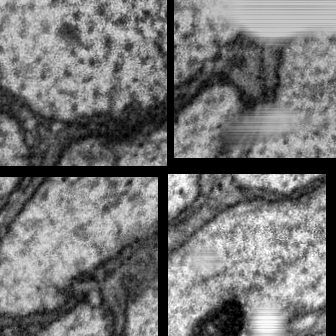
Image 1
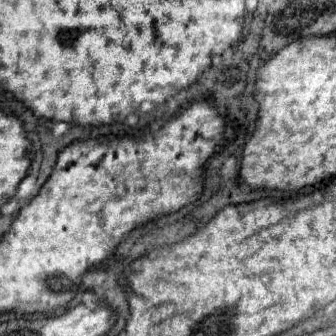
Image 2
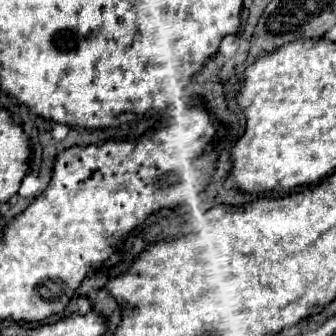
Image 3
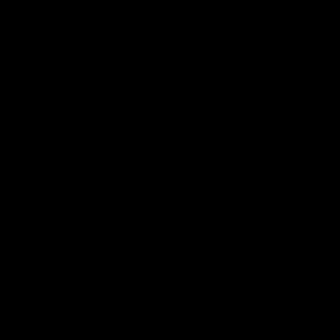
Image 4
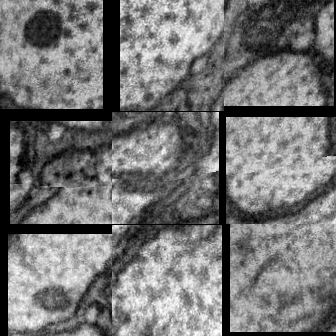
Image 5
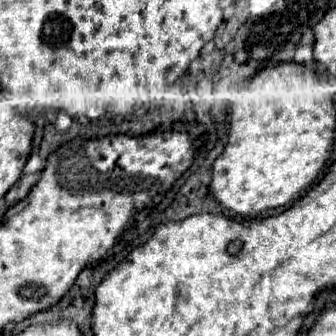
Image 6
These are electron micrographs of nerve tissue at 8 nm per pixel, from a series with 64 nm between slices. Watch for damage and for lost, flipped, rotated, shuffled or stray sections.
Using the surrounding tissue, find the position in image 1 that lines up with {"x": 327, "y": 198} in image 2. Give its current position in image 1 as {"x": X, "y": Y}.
{"x": 317, "y": 204}

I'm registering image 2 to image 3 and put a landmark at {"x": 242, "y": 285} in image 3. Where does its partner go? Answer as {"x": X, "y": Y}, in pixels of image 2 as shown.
{"x": 244, "y": 289}

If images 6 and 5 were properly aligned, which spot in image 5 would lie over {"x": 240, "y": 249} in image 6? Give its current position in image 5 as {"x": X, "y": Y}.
{"x": 250, "y": 244}

